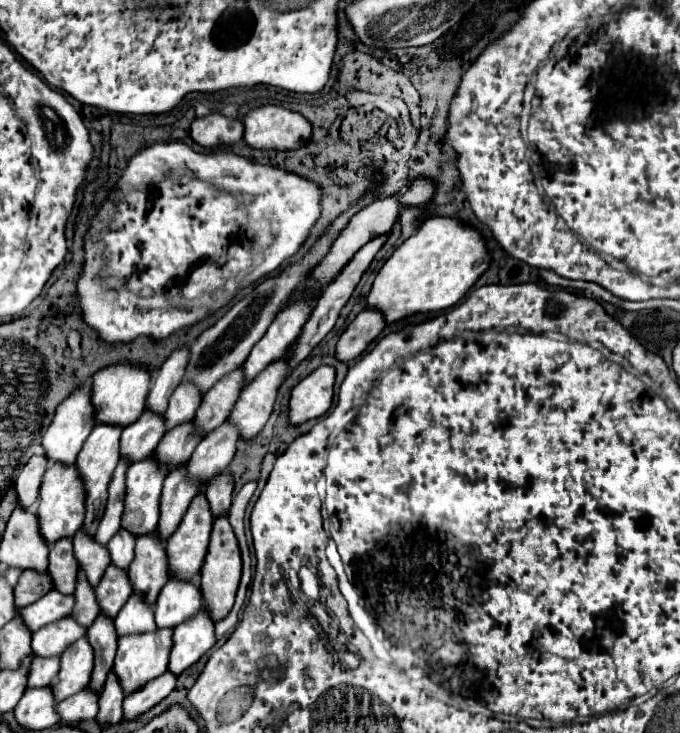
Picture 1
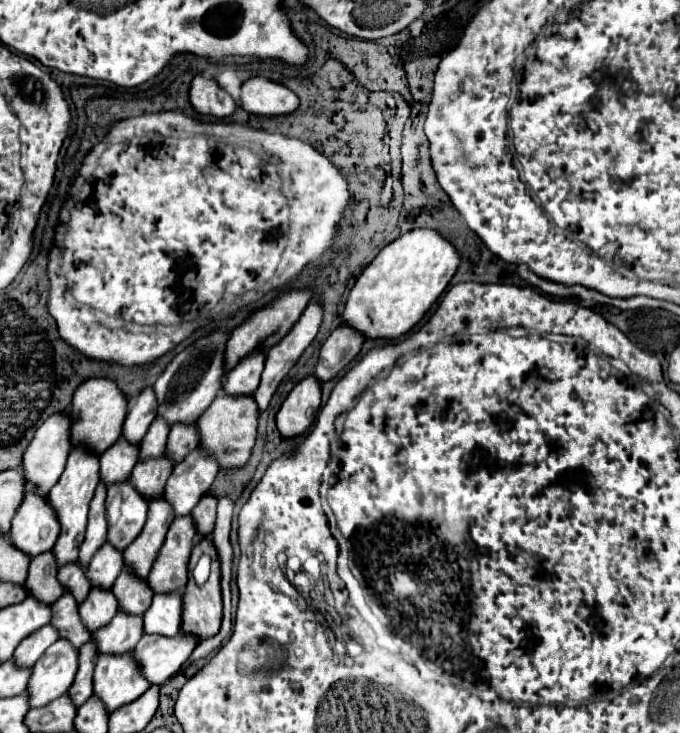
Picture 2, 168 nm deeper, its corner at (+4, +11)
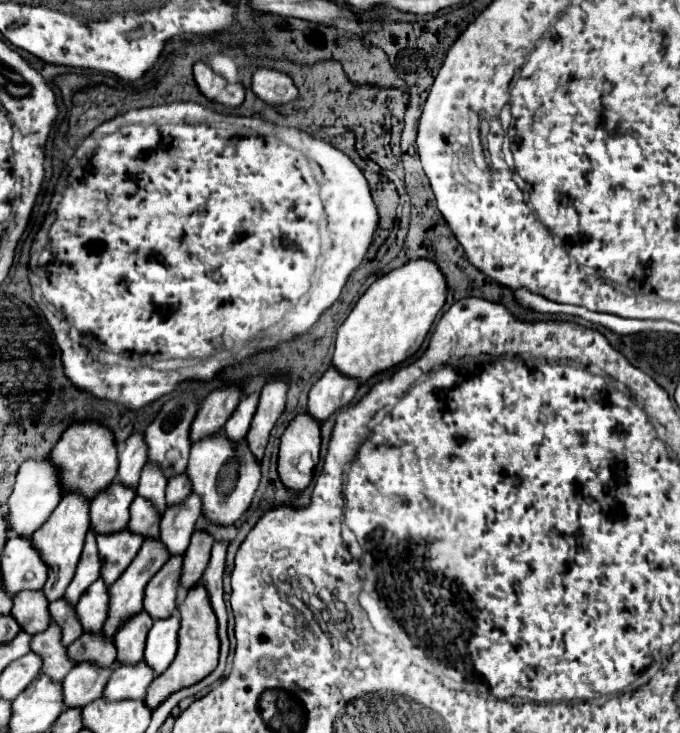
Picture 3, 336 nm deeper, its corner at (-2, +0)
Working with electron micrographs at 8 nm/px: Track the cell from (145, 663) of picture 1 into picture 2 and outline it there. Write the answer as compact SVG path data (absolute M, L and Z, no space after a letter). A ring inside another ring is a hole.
M132 653L98 657L94 667L94 695L104 703L106 713L136 701L150 689L150 683L140 675Z

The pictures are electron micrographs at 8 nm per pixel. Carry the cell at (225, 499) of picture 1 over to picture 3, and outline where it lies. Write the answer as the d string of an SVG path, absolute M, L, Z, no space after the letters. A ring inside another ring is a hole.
M196 530L192 534L192 542L184 554L184 566L182 566L182 588L188 590L192 588L204 574L208 560L210 560L210 550L212 550L214 538L204 532Z

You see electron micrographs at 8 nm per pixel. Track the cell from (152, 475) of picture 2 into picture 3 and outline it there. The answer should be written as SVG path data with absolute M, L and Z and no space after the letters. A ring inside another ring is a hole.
M136 496L130 506L130 522L128 528L132 532L142 532L142 536L158 536L160 534L160 512L152 500L144 496Z

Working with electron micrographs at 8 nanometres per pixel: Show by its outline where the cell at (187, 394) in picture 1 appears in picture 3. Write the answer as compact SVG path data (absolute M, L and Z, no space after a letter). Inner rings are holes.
M146 462L146 466L142 468L140 482L138 482L138 494L144 496L144 498L150 498L150 500L160 508L160 512L164 512L164 508L166 508L164 488L166 488L164 470L160 472L158 464Z

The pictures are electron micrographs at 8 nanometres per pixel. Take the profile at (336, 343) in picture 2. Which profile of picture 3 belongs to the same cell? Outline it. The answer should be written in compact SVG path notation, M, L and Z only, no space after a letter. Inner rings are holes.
M330 366L322 378L310 388L308 394L308 412L324 422L336 408L346 406L356 390L358 390L358 380L356 378L348 378L344 374L340 374L334 366Z

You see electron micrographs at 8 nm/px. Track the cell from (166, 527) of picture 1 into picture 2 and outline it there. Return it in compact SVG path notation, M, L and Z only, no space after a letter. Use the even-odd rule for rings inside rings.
M164 497L150 501L148 519L146 519L142 533L122 553L124 567L130 569L138 579L148 577L152 563L154 563L162 543L164 543L164 537L166 537L172 521L174 521L174 513L170 511L170 505Z

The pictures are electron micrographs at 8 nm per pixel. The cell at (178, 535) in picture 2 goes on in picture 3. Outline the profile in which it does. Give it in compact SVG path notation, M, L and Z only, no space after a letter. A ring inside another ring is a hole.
M172 556L160 572L148 582L144 592L144 610L152 618L168 618L176 610L176 596L180 588L182 556Z

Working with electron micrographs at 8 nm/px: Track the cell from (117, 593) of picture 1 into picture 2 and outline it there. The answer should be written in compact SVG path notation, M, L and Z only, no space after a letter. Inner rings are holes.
M92 589L86 601L78 609L82 623L90 633L108 625L116 615L116 611L118 611L116 597L110 591L100 591L100 589Z

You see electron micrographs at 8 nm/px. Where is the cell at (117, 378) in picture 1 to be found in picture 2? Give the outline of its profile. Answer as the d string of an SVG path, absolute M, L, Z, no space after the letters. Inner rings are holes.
M88 379L84 381L72 399L72 407L70 407L70 439L72 445L82 445L86 443L86 447L92 449L92 453L102 455L108 447L112 447L122 433L122 421L126 417L126 397L122 395L122 391L118 389L118 385L114 385L114 381L110 379Z

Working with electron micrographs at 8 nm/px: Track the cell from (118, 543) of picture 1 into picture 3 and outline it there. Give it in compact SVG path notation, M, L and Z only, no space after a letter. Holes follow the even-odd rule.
M98 578L96 584L92 584L76 604L76 612L80 612L80 622L84 624L84 630L98 632L104 626L108 618L108 602L108 584Z

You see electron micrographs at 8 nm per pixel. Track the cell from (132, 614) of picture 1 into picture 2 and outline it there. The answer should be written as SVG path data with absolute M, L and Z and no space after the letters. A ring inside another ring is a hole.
M118 611L110 625L94 631L90 637L96 643L96 655L124 655L134 649L142 635L142 617Z

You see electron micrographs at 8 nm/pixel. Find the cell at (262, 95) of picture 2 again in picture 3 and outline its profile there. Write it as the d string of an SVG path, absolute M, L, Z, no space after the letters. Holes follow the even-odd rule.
M266 68L254 72L252 92L270 106L288 104L298 98L298 90L286 74L276 70L266 70Z

